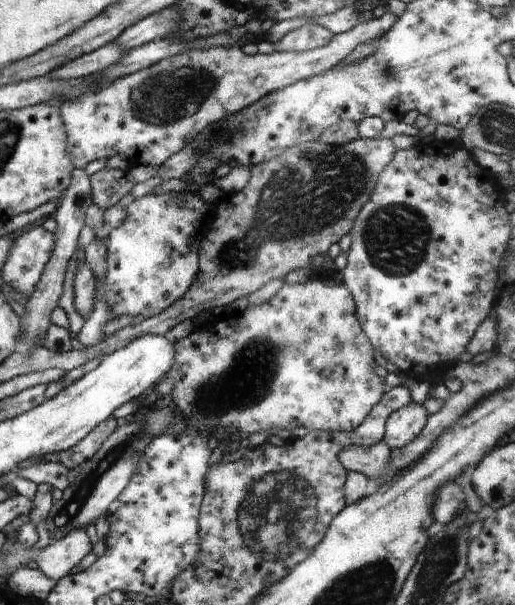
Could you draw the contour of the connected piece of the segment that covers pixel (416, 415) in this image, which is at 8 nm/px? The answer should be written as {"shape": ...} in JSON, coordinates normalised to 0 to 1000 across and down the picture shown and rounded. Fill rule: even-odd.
{"shape":[[[796,664],[753,689],[744,727],[759,744],[784,740],[819,714],[827,698],[827,674],[816,666]]]}

